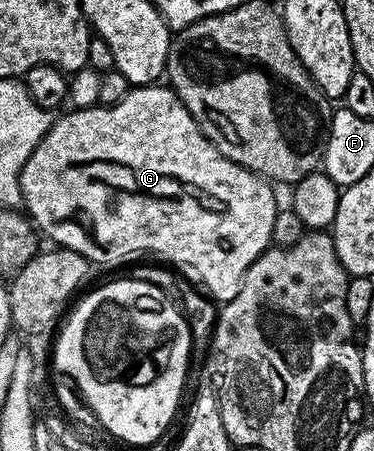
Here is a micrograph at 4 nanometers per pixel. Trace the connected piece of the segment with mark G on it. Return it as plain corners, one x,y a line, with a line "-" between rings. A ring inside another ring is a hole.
131,86
130,92
114,107
95,105
77,110
70,111
67,115
59,114
55,118
46,136
36,145
32,157
28,157
28,161
18,178
18,184
22,190
24,211
32,220
33,226
43,236
46,234
51,239
51,244
67,247
70,251
80,253
94,265
122,263
129,255
162,255
161,262
163,264
172,265
170,263
175,263
178,267
191,267
195,275
193,278
195,280
198,278
197,282
219,304
224,305
228,301
232,301
232,297
236,297
236,293
240,293
242,278
252,265
252,261
260,258
263,251
271,246
272,221
276,221
276,213
280,210
280,203
274,200
273,189
275,190
275,188
256,172
249,171
236,161
224,157
224,153
220,153
220,149
216,149
216,145
212,145
212,141
208,141
208,137
204,137
204,133
196,125
192,113
188,113
188,109
180,101
178,94
169,86

